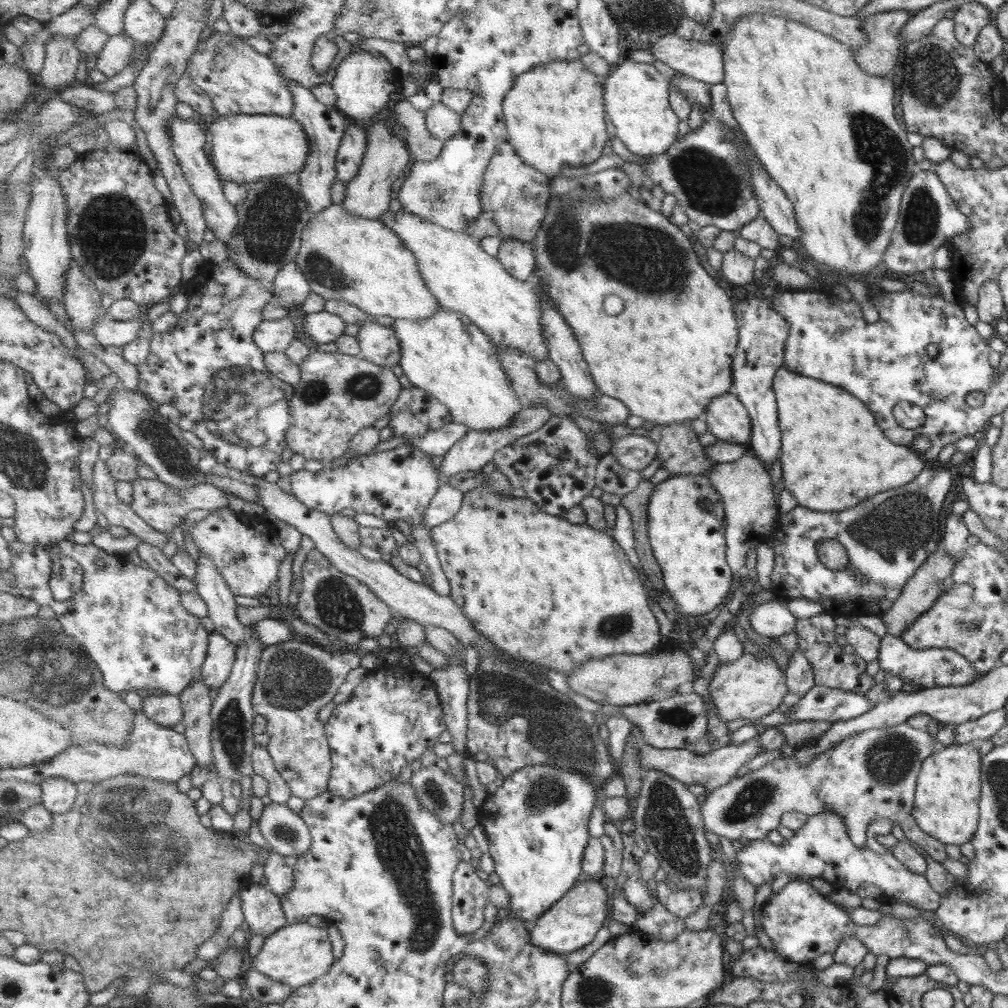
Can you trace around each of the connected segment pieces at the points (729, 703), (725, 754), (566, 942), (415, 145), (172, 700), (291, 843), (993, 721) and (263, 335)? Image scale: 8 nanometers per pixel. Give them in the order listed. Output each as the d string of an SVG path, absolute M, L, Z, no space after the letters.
M742 653L738 659L733 660L728 664L720 662L714 672L714 676L710 680L708 686L710 692L710 698L716 706L716 714L722 722L728 723L730 720L736 720L736 718L745 718L746 720L752 720L766 716L782 704L783 697L788 693L788 686L786 686L786 679L784 673L779 670L776 662L773 662L773 658L756 658L754 654Z
M757 738L744 741L744 744L729 744L716 748L716 750L710 749L708 753L699 755L692 752L690 749L660 749L642 742L642 750L640 750L640 757L642 757L642 763L644 763L644 769L660 769L675 776L676 779L685 782L686 784L702 784L704 788L707 788L709 792L724 786L730 782L730 779L736 777L740 766L752 760L758 753L760 753L760 742Z
M585 877L567 897L552 906L552 909L537 922L531 924L531 938L534 939L535 946L567 956L592 944L611 916L608 890L598 881L598 877Z
M410 98L396 104L390 119L399 122L408 130L406 139L414 161L432 162L444 152L445 142L436 138L428 128L427 113L418 110Z
M157 693L143 700L143 711L148 718L165 727L174 727L184 722L185 710L180 695Z
M274 800L264 808L259 821L259 828L267 839L271 849L284 856L299 857L310 852L313 845L313 834L301 813L294 812L287 803L278 803Z
M1006 708L989 712L979 719L957 724L956 740L954 743L972 743L979 745L986 739L992 738L1006 724Z
M288 316L282 320L265 320L255 334L256 344L266 354L272 352L288 352L292 342L299 338L294 317Z

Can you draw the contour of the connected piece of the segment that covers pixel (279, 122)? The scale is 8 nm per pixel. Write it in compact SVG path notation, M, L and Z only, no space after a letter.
M232 114L221 115L218 119L205 120L207 125L207 133L209 134L210 141L213 143L212 158L213 162L221 175L221 178L225 182L238 182L242 185L250 186L252 183L259 182L260 179L266 179L268 177L279 177L288 173L302 173L308 166L308 157L312 154L312 140L310 134L304 130L304 124L296 118L288 118L280 115L270 114Z

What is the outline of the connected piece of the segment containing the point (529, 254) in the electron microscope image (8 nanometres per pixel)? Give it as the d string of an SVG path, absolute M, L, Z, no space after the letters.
M504 238L499 259L516 278L525 281L533 278L538 265L534 242L520 242L516 238Z

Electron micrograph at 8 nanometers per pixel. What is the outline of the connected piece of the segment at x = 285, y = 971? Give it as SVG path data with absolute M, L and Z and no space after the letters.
M308 923L292 924L266 939L261 952L253 959L252 968L297 989L320 980L332 969L335 960L327 928Z

